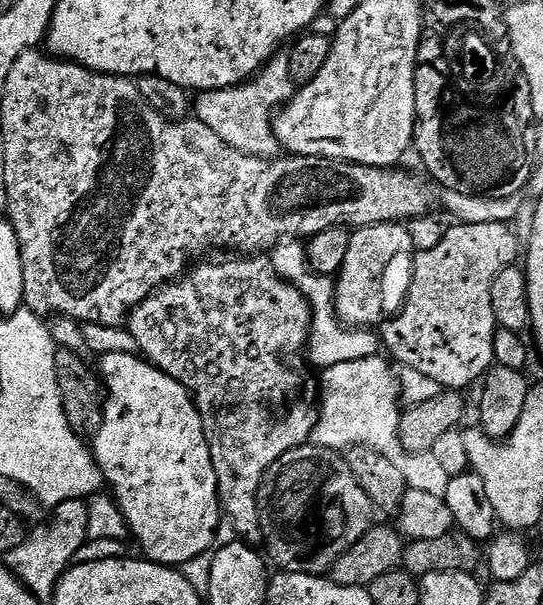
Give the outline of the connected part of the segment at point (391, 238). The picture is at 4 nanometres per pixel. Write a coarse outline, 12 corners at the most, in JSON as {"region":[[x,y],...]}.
{"region":[[405,224],[351,232],[334,309],[381,326],[414,271]]}

